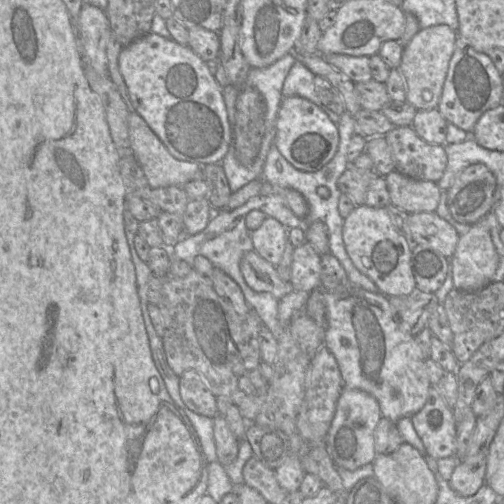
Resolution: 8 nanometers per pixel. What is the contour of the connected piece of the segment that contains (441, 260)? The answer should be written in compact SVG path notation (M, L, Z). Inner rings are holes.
M418 245L412 249L411 270L416 287L427 293L435 293L450 272L450 259L437 250Z

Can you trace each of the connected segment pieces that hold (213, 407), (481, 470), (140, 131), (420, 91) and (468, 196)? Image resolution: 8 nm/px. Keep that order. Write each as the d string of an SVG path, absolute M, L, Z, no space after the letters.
M186 371L179 380L180 397L191 411L215 418L218 414L217 397L196 371Z
M465 456L454 469L449 484L457 494L470 497L486 484L485 474L484 456Z
M134 111L129 114L128 129L131 149L152 188L183 187L187 182L201 177L203 166L175 159L145 120Z
M433 25L421 28L403 47L402 60L397 69L405 81L406 102L417 110L437 109L458 37L457 31L447 25Z
M481 163L463 168L446 189L446 203L453 218L474 225L495 206L498 185L492 172Z

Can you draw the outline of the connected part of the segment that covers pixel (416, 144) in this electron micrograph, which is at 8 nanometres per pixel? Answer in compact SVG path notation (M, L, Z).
M395 126L384 138L396 171L412 179L435 183L442 178L447 166L443 145L423 140L411 126Z

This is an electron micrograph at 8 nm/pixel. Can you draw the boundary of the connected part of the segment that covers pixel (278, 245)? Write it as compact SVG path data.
M267 217L260 227L250 232L255 250L262 258L278 266L286 248L287 232L279 221Z

